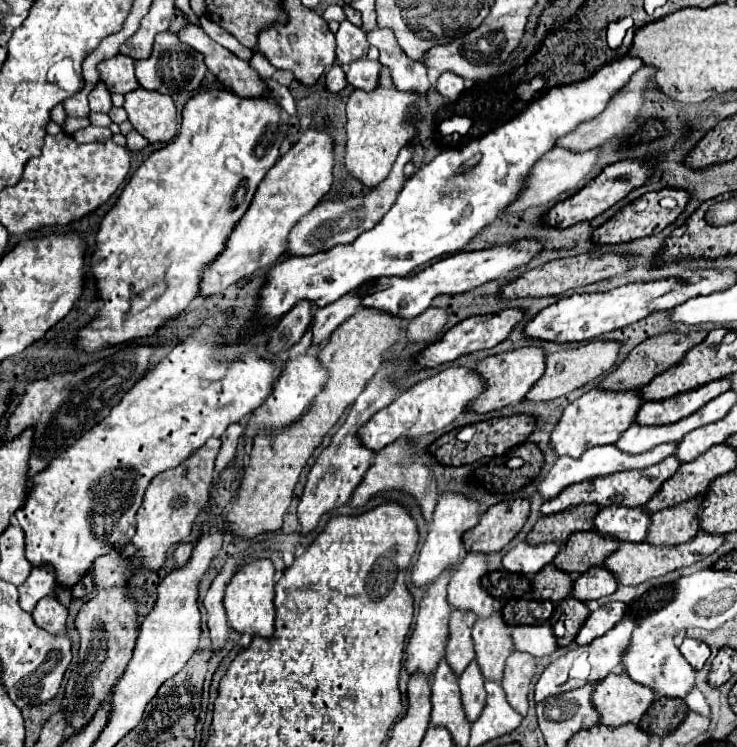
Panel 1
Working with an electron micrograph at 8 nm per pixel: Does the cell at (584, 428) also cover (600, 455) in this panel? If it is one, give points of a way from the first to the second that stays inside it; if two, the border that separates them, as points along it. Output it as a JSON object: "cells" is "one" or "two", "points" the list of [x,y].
{"cells":"two","points":[[558,459],[563,456],[579,459],[586,451],[589,451],[589,448],[615,445]]}

